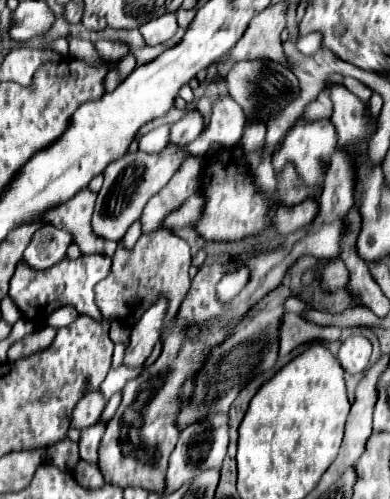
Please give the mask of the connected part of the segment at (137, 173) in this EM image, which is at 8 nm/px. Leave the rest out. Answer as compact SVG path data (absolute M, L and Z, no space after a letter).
M135 138L128 149L135 153L127 153L127 155L119 157L117 161L109 163L107 169L103 171L105 183L99 191L99 197L95 203L95 213L93 213L93 231L95 231L95 235L99 235L103 239L113 239L113 241L123 239L123 235L127 233L131 223L141 217L147 201L161 187L165 187L165 183L175 175L175 171L181 167L181 163L189 157L187 145L167 145L159 153L145 153L145 151L137 151L138 148L139 140Z

